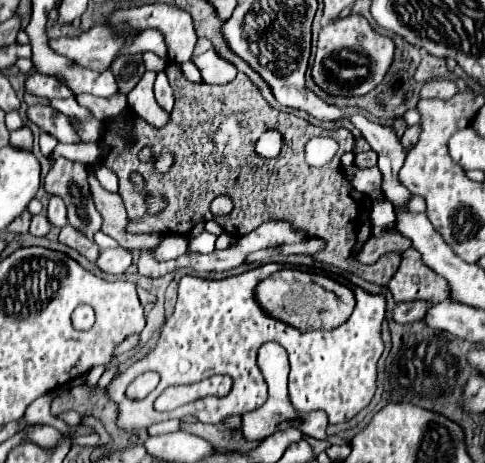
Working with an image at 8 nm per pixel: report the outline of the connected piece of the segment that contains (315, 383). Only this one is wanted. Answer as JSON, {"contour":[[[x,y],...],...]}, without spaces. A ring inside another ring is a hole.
{"contour":[[[267,263],[267,265],[259,265],[251,271],[247,271],[243,275],[227,277],[227,279],[221,279],[221,281],[211,281],[211,279],[201,279],[201,277],[183,277],[179,281],[179,297],[177,297],[173,315],[166,319],[161,329],[157,347],[147,357],[143,357],[139,363],[135,363],[133,367],[129,367],[127,371],[116,376],[105,388],[107,396],[115,401],[119,411],[121,411],[117,424],[129,431],[139,431],[147,429],[151,426],[151,423],[158,423],[167,419],[183,419],[183,417],[171,417],[171,413],[161,413],[154,408],[154,402],[159,397],[159,393],[163,393],[171,385],[197,383],[197,381],[203,381],[209,375],[217,375],[217,373],[225,373],[233,379],[233,389],[229,391],[229,395],[225,395],[225,397],[205,397],[205,399],[187,403],[187,415],[191,415],[191,417],[195,417],[203,423],[221,423],[227,415],[243,415],[243,413],[259,409],[267,401],[267,383],[265,383],[261,371],[257,369],[255,357],[257,357],[257,349],[267,341],[281,343],[289,353],[289,361],[291,361],[289,401],[295,407],[295,411],[311,413],[315,409],[323,409],[329,415],[329,423],[343,423],[343,421],[349,421],[351,417],[355,417],[361,409],[365,409],[371,403],[371,399],[377,391],[377,361],[385,351],[385,345],[383,345],[383,339],[381,339],[381,321],[383,321],[383,313],[387,309],[385,295],[371,295],[365,289],[357,287],[357,293],[355,293],[357,307],[355,307],[355,311],[353,311],[353,315],[349,317],[347,323],[343,323],[341,327],[337,327],[333,331],[301,333],[297,327],[293,327],[289,323],[283,323],[281,319],[271,317],[259,305],[257,295],[255,295],[255,287],[265,277],[279,271],[281,267],[283,265],[279,265],[279,263]],[[145,371],[157,371],[160,375],[157,389],[154,389],[143,400],[131,401],[127,399],[125,389],[128,384]],[[117,392],[121,392],[126,398],[117,398]]]}

